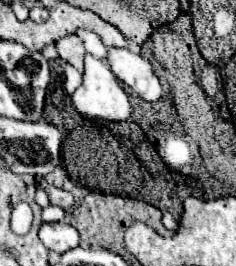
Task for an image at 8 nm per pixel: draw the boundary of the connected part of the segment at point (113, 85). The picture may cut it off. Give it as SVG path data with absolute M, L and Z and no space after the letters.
M84 55L82 85L72 93L72 103L80 115L106 121L124 121L130 117L130 101L120 81L104 59Z

